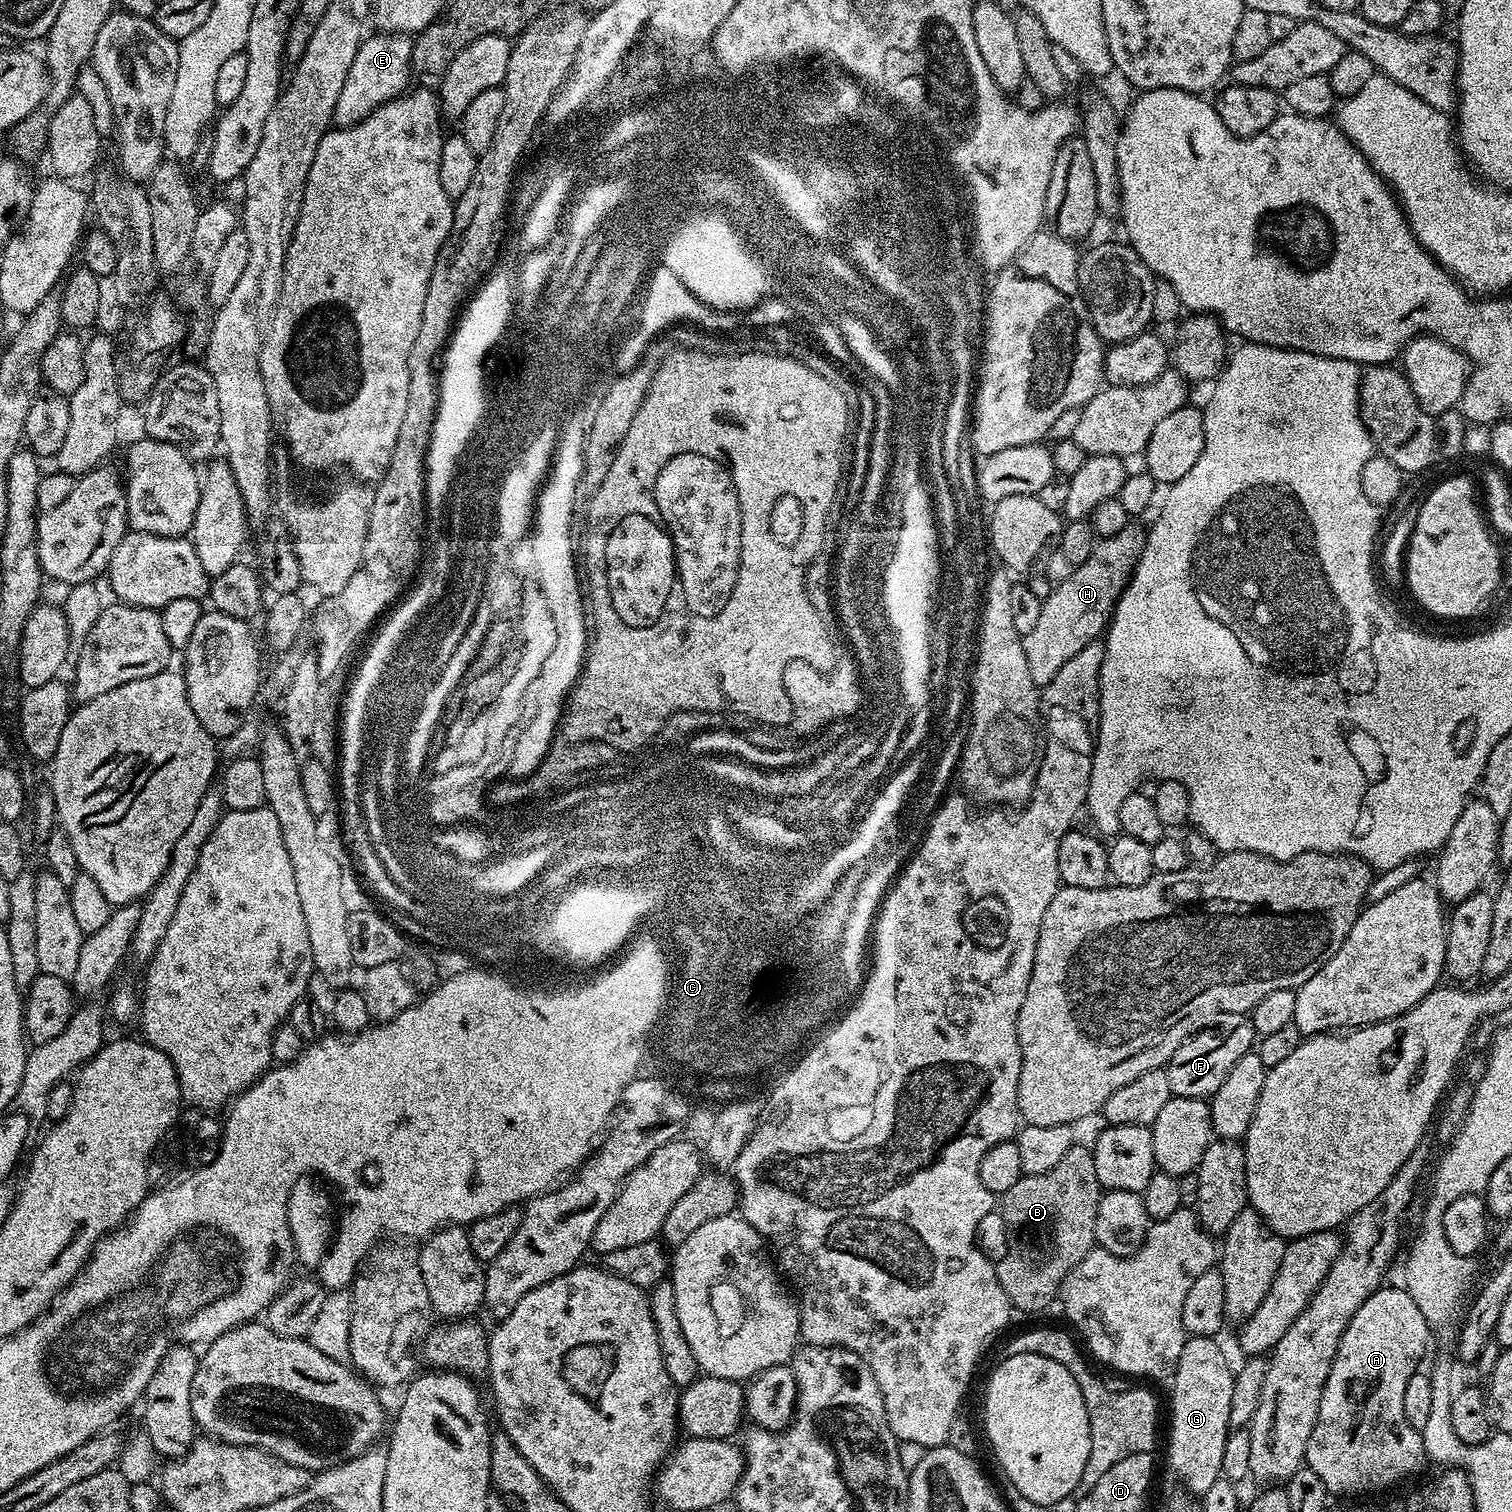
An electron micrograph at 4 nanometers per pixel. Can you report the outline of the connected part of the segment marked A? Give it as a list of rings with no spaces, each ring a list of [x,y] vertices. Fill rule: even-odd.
[[[1381,1286],[1362,1306],[1358,1314],[1350,1318],[1350,1326],[1338,1342],[1338,1354],[1332,1360],[1326,1386],[1322,1390],[1322,1402],[1318,1406],[1318,1418],[1310,1434],[1304,1459],[1306,1466],[1322,1478],[1322,1486],[1336,1498],[1360,1498],[1363,1492],[1380,1492],[1407,1476],[1412,1476],[1423,1464],[1426,1464],[1424,1443],[1420,1429],[1406,1422],[1402,1411],[1402,1393],[1406,1382],[1421,1367],[1420,1359],[1428,1348],[1430,1329],[1422,1310],[1414,1306],[1414,1298],[1403,1287],[1388,1288]]]

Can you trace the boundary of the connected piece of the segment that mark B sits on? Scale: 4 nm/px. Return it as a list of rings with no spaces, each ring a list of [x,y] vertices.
[[[1080,1142],[1073,1143],[1072,1149],[1046,1174],[1030,1174],[1021,1176],[1010,1190],[1006,1190],[998,1200],[1000,1220],[1008,1231],[1008,1249],[1001,1260],[995,1261],[998,1282],[1002,1290],[1006,1290],[1008,1300],[1013,1309],[1020,1312],[1040,1312],[1051,1300],[1057,1299],[1060,1286],[1066,1274],[1086,1258],[1086,1254],[1096,1243],[1096,1219],[1098,1218],[1098,1202],[1102,1189],[1098,1182],[1098,1174],[1094,1174],[1094,1158],[1091,1147],[1083,1148]]]

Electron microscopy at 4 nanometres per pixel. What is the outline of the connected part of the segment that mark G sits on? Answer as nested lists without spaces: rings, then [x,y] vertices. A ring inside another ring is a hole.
[[[1188,1336],[1170,1380],[1172,1433],[1168,1436],[1168,1464],[1192,1494],[1203,1494],[1222,1476],[1222,1454],[1230,1431],[1234,1368],[1228,1365],[1228,1356],[1220,1349],[1220,1342],[1211,1336]]]

